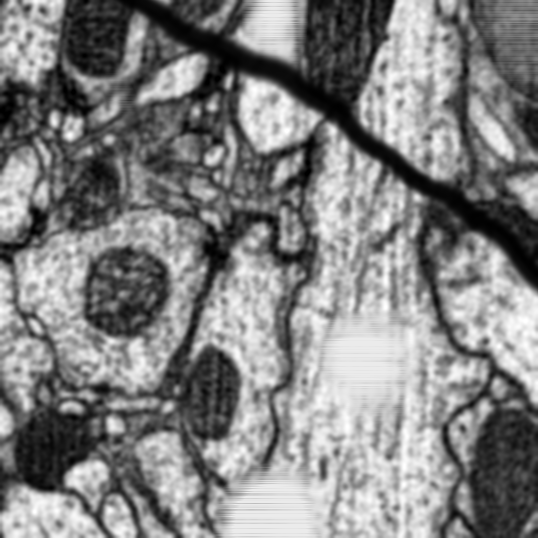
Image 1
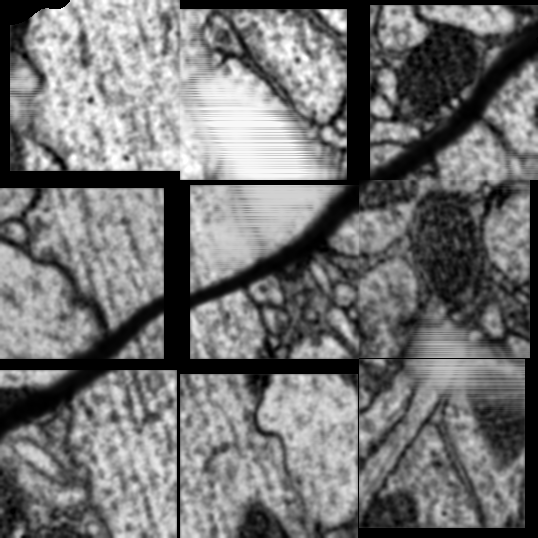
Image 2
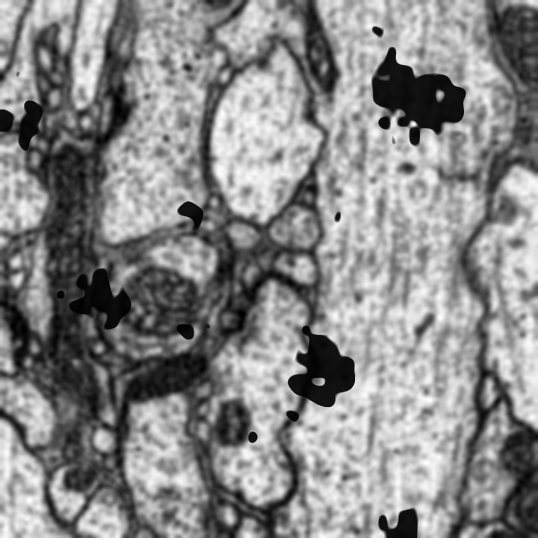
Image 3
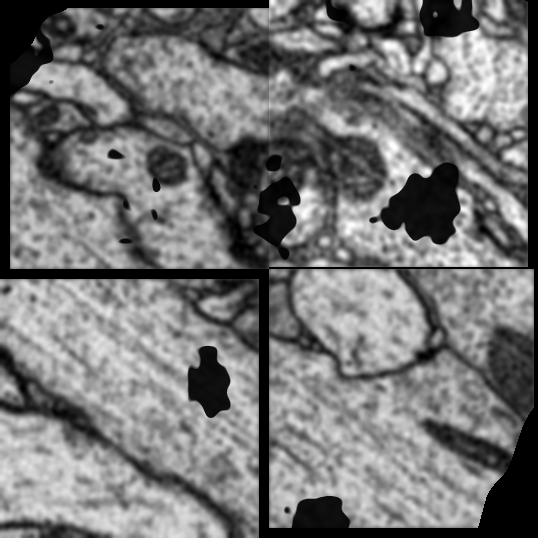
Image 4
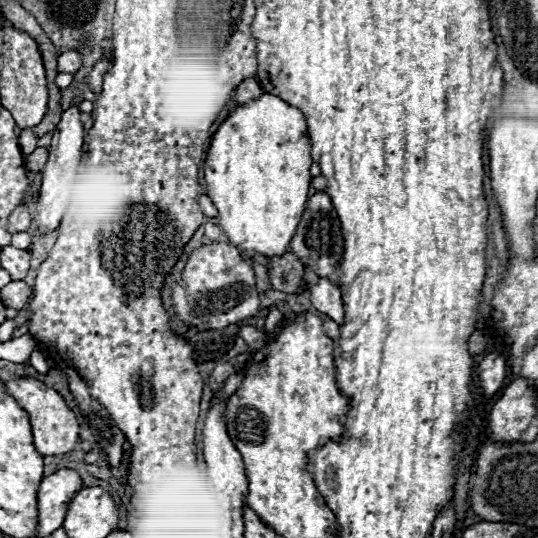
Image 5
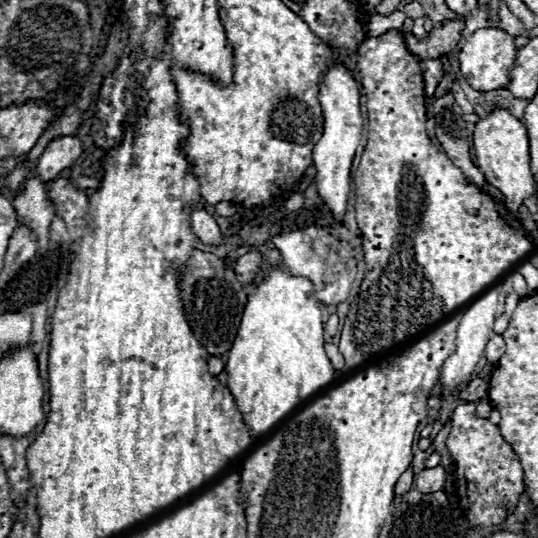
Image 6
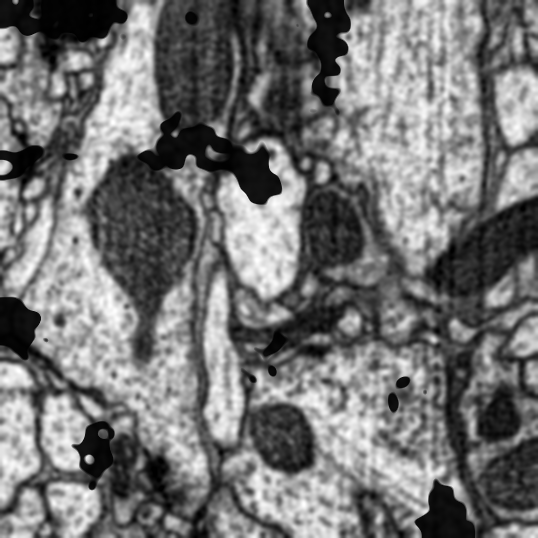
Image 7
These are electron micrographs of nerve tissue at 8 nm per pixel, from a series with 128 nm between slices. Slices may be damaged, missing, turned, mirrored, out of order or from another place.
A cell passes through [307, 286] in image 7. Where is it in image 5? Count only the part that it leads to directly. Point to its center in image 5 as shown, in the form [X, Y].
[286, 272]

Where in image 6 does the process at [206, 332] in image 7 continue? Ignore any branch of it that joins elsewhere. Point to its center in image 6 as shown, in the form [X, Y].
[334, 153]

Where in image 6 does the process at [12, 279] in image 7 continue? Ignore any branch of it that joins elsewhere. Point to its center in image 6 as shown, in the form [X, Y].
[476, 328]

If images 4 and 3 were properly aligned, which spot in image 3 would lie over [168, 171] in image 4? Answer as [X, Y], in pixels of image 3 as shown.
[244, 420]

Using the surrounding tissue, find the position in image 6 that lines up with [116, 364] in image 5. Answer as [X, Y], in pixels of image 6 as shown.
[439, 203]

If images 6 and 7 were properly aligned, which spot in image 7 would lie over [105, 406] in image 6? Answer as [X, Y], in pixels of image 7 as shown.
[427, 128]

